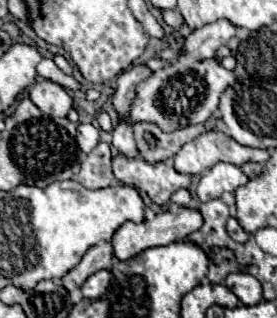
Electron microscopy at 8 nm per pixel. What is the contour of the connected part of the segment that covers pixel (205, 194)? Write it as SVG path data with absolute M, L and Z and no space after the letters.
M216 163L212 169L208 169L200 183L198 183L198 199L200 201L210 201L216 197L222 197L222 193L232 193L238 187L246 185L248 177L242 173L240 167L232 163Z

